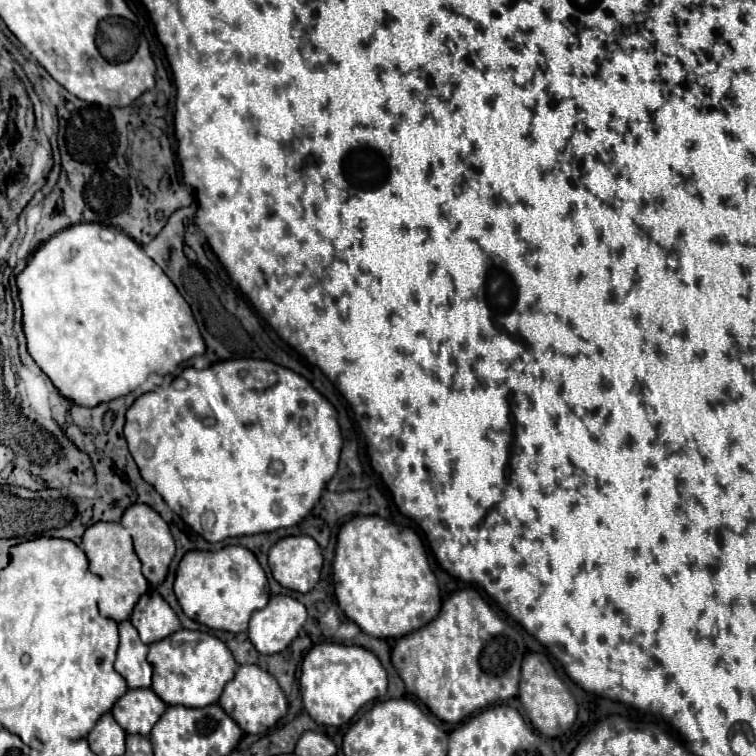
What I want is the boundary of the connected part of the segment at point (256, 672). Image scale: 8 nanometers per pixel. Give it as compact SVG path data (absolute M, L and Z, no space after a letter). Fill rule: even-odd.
M243 665L237 669L233 681L225 685L219 705L227 711L227 715L231 715L231 719L235 719L235 723L245 733L251 733L251 735L265 733L287 713L287 699L279 683L271 675L267 675L267 671L255 665Z

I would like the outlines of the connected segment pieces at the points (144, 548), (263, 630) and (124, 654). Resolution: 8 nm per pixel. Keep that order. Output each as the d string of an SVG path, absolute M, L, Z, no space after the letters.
M135 503L135 507L129 507L121 519L121 525L131 533L133 543L135 543L135 551L143 563L143 575L145 579L157 587L163 583L163 579L169 573L169 565L175 557L175 541L169 533L167 523L161 519L161 515L157 511L151 511L151 507L143 505L143 503Z
M273 595L267 607L255 611L249 623L249 639L263 655L281 653L301 631L307 619L305 605L287 595Z
M129 621L119 623L119 651L115 661L115 671L125 677L129 689L151 687L151 665L147 663L149 647L141 643L139 633Z

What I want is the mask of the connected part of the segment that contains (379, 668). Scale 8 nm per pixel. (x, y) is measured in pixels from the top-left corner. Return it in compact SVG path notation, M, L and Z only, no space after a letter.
M319 643L301 663L301 697L307 713L319 725L339 727L353 719L353 715L369 701L387 693L387 673L379 659L357 645Z

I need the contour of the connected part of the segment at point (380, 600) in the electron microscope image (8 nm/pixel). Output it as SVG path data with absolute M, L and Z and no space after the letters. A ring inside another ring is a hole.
M353 517L337 535L335 561L333 561L333 589L341 611L355 621L361 631L377 639L399 639L425 627L441 609L439 585L429 569L427 555L419 535L409 527L399 527L381 517Z

